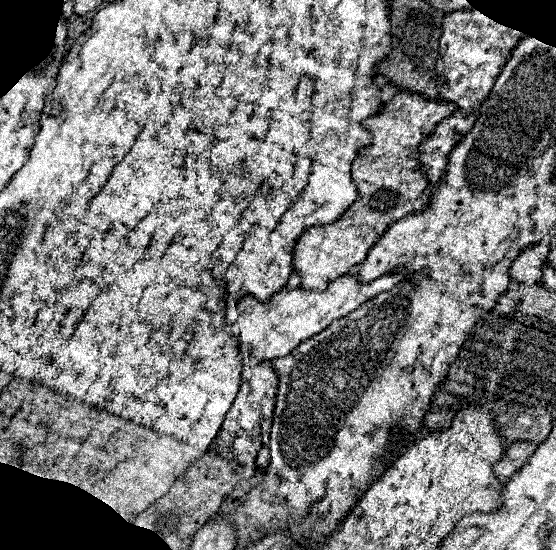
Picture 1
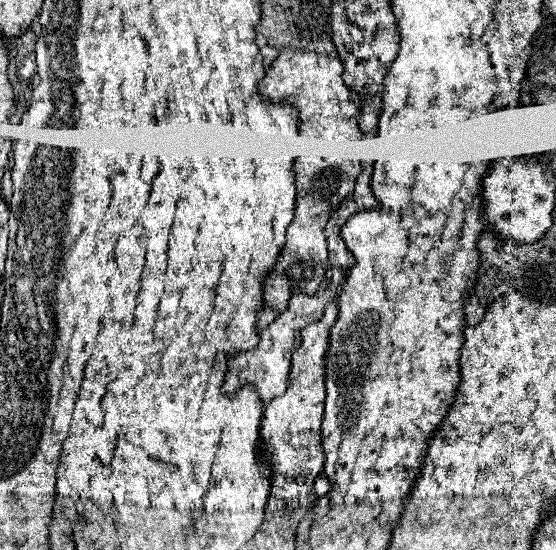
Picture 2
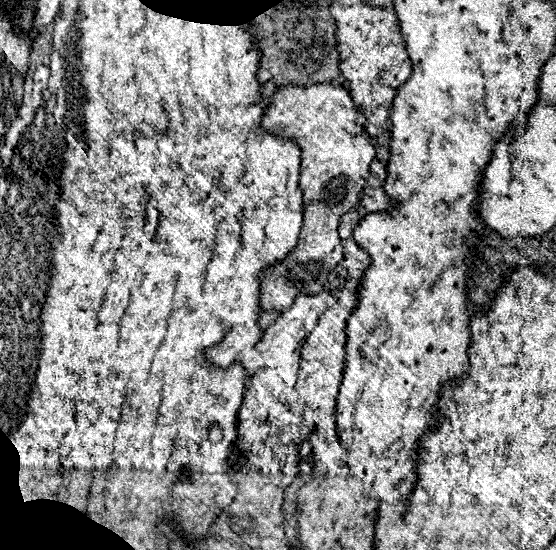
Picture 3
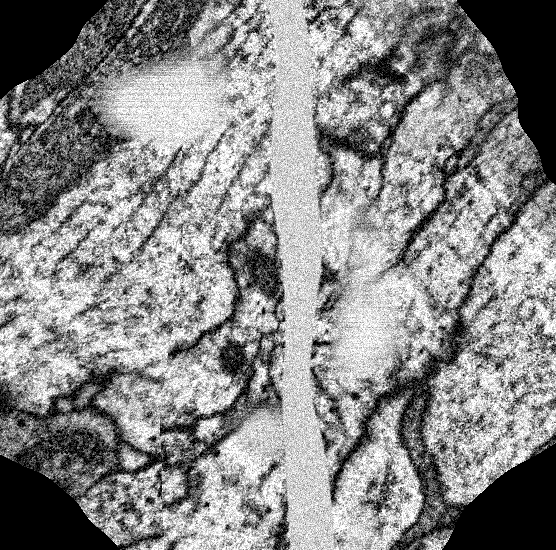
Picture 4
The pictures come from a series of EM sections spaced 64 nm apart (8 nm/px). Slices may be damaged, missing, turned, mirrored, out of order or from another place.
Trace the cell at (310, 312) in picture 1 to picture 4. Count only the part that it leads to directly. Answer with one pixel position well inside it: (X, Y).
(355, 181)

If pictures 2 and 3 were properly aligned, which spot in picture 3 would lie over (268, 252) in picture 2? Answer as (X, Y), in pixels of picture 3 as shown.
(278, 255)

